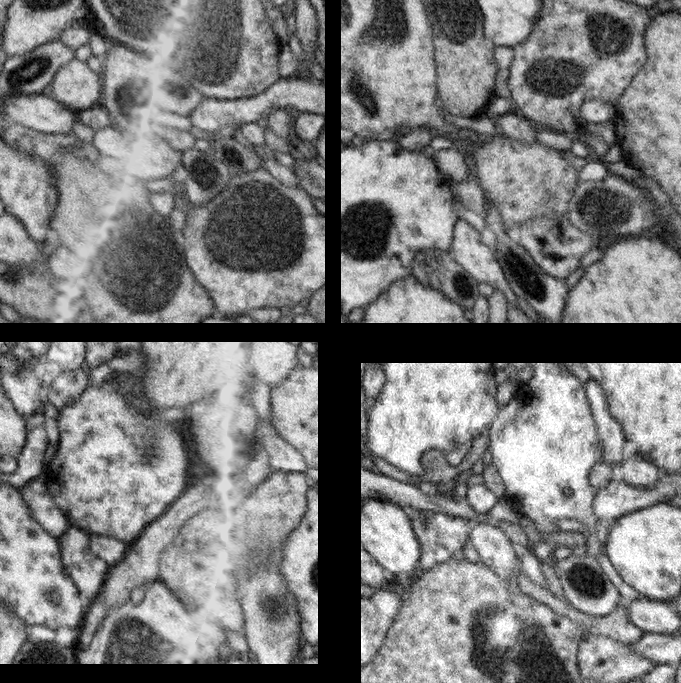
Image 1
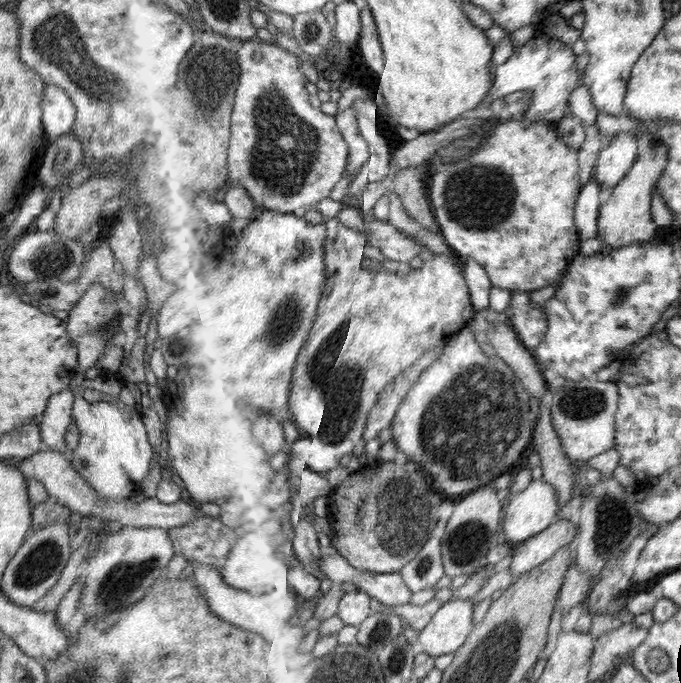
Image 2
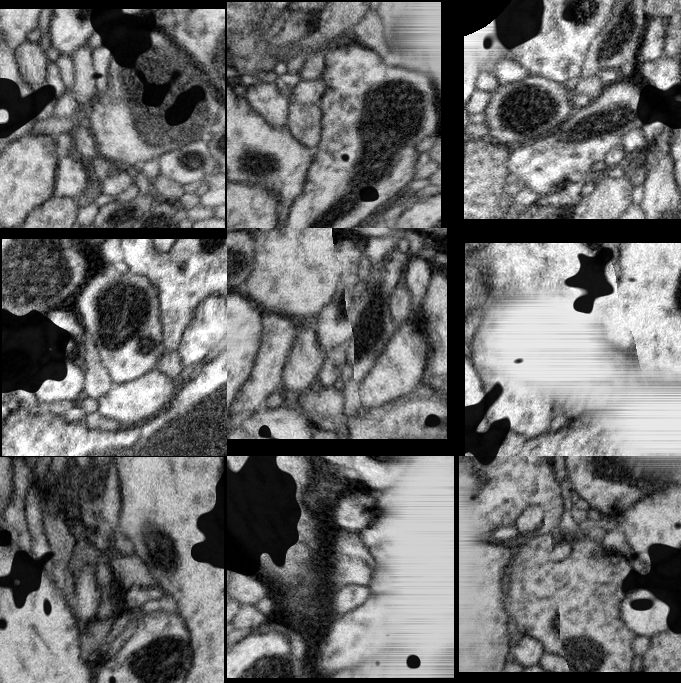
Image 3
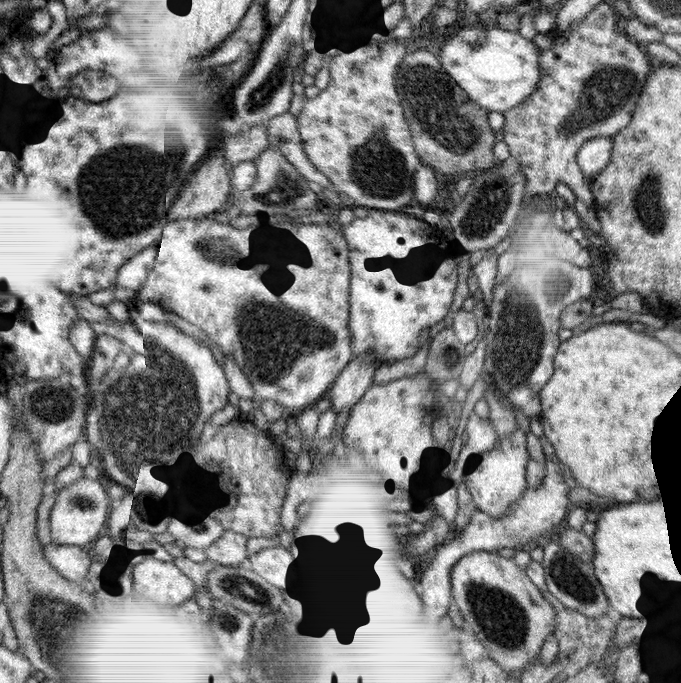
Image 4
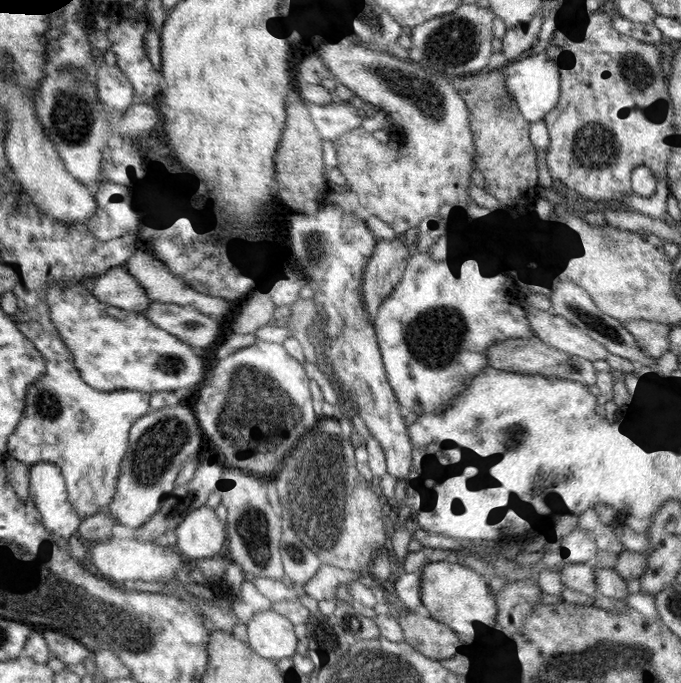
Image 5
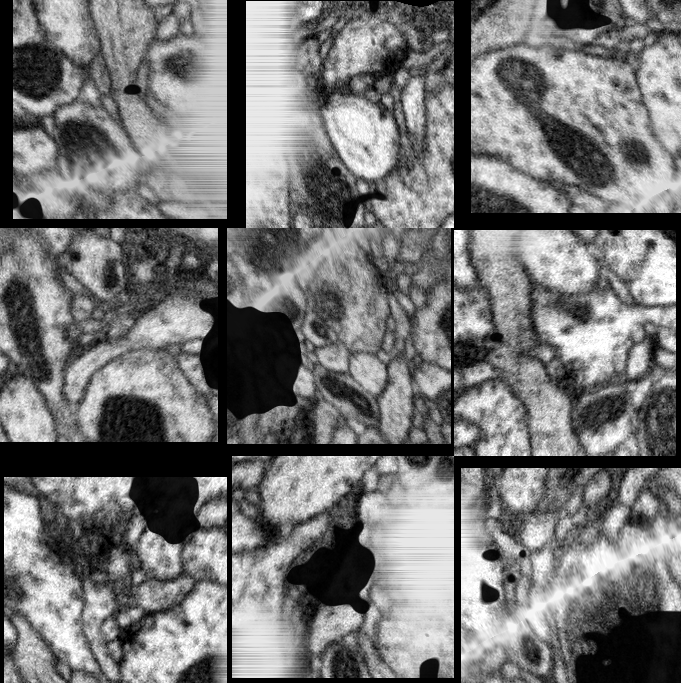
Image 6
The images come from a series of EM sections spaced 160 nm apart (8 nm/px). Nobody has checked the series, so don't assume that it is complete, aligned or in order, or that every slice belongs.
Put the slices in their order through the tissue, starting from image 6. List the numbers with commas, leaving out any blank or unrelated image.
6, 4, 2, 1, 5, 3

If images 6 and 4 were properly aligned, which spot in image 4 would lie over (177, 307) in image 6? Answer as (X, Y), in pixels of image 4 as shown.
(509, 506)

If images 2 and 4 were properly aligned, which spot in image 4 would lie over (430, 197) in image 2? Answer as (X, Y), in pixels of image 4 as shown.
(189, 156)

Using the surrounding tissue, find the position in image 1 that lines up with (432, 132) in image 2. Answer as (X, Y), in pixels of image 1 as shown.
(200, 368)

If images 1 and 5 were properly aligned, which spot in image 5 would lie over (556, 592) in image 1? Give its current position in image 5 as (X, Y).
(665, 625)

